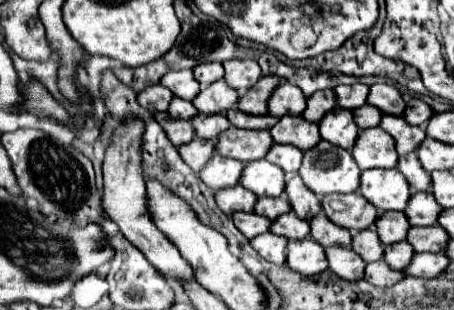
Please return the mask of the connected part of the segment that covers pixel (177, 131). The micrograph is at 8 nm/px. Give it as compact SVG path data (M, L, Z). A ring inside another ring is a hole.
M156 112L154 114L158 124L164 128L164 132L168 134L168 138L172 140L174 146L182 146L186 142L192 142L194 140L194 126L190 122L182 122L182 120L176 120L176 118L170 118L170 114L162 114L162 112Z

